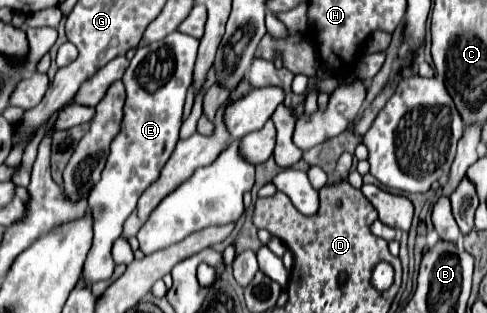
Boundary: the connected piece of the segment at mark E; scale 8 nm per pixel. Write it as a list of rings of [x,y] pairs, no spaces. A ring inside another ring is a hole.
[[[176,30],[160,42],[138,48],[122,78],[126,86],[122,130],[110,146],[110,156],[100,182],[88,196],[88,204],[94,214],[94,244],[84,264],[84,288],[90,288],[100,280],[110,280],[116,266],[112,260],[112,244],[116,238],[120,238],[122,224],[136,208],[140,194],[160,176],[162,166],[174,152],[182,124],[186,92],[192,84],[196,52],[198,40]]]

